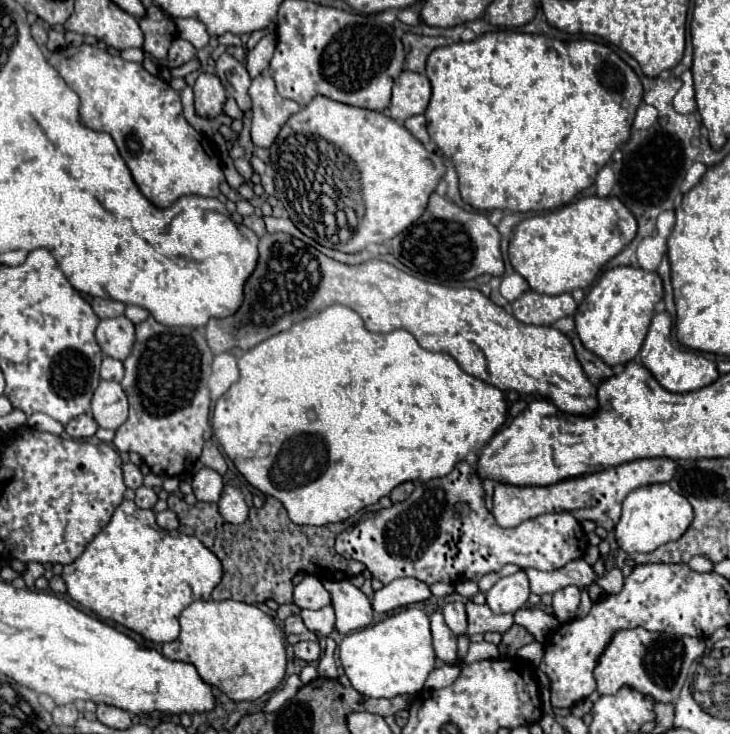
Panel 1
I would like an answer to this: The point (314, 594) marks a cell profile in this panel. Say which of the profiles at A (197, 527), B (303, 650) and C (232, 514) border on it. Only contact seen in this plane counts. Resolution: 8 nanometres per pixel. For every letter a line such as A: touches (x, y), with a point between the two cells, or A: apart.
A: touches (313, 576)
B: apart
C: apart

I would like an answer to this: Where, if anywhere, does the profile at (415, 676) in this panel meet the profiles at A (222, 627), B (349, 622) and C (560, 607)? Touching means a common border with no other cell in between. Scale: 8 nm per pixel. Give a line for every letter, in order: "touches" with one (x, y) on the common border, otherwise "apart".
A: apart
B: touches (358, 629)
C: apart

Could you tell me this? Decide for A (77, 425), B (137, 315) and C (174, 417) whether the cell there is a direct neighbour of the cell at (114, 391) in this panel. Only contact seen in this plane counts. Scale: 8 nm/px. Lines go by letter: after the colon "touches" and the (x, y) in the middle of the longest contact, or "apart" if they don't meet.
A: touches (94, 419)
B: apart
C: touches (127, 402)

